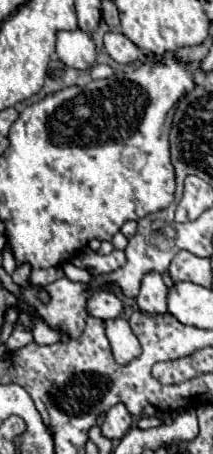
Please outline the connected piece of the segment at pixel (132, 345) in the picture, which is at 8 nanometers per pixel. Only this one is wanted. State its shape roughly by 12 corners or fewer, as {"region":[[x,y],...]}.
{"region":[[107,320],[107,338],[119,364],[141,354],[127,320]]}

